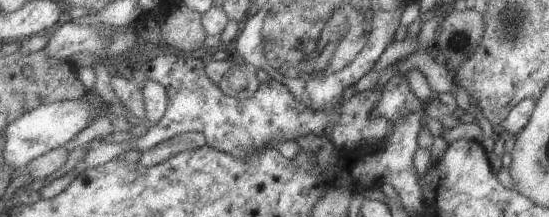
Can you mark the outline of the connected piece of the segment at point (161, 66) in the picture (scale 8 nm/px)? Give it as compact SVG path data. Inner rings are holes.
M163 53L152 61L141 61L138 68L143 72L146 80L159 82L166 87L169 95L166 115L159 123L150 124L142 137L132 137L120 143L105 142L104 137L92 140L79 161L86 168L109 163L129 150L144 153L164 141L169 141L172 137L191 132L204 133L207 146L226 151L246 161L262 147L271 147L278 141L296 142L296 139L300 139L302 135L310 135L310 133L318 137L326 137L326 135L332 137L335 140L334 145L340 150L356 149L356 147L364 147L366 143L384 141L394 129L392 119L372 115L376 105L382 99L383 87L380 85L357 93L336 107L316 111L316 109L310 109L308 105L302 105L302 101L298 101L284 83L271 77L263 81L257 92L249 99L226 95L220 84L216 85L208 79L201 54L179 57Z

